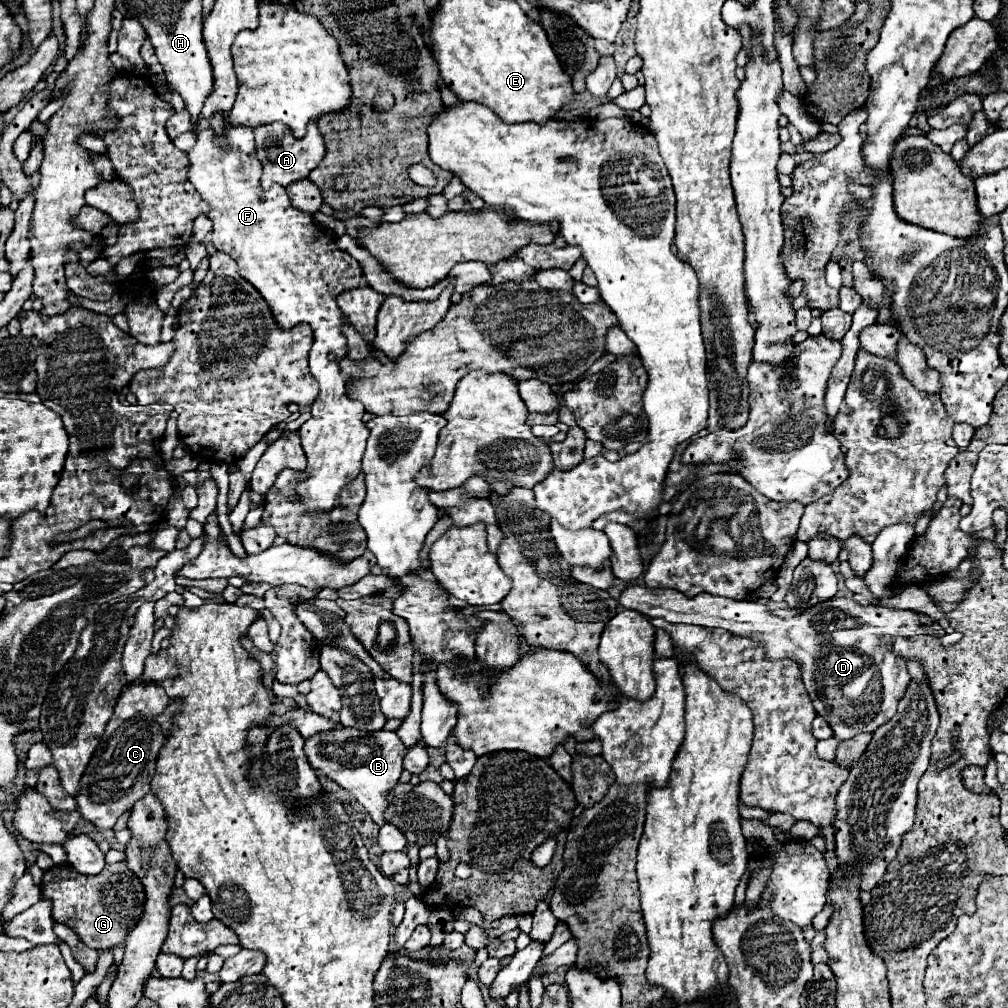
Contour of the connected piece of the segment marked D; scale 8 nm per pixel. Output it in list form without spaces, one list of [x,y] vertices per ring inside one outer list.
[[[628,586],[620,596],[620,604],[648,618],[660,616],[674,624],[724,628],[732,634],[762,642],[768,660],[796,660],[804,686],[814,702],[814,710],[826,718],[838,740],[874,732],[896,714],[898,700],[904,698],[912,678],[906,662],[892,652],[894,638],[928,634],[924,624],[934,624],[932,636],[936,638],[946,634],[938,622],[914,610],[860,606],[852,598],[832,598],[814,608],[794,610],[788,608],[786,602],[738,602],[712,594],[686,598],[678,590]]]

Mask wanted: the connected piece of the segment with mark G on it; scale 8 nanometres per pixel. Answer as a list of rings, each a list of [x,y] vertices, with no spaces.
[[[126,862],[108,864],[96,876],[78,874],[70,864],[60,864],[44,872],[42,898],[52,902],[54,922],[72,928],[80,940],[94,948],[106,950],[124,944],[126,934],[136,926],[144,910],[144,888]]]

